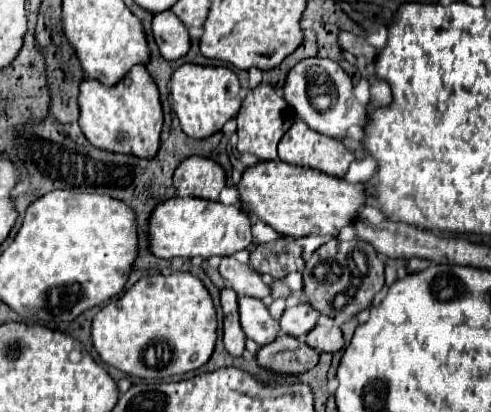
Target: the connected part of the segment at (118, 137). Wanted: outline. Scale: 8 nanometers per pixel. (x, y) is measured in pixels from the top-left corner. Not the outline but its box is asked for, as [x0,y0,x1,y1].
[79,65,163,159]

